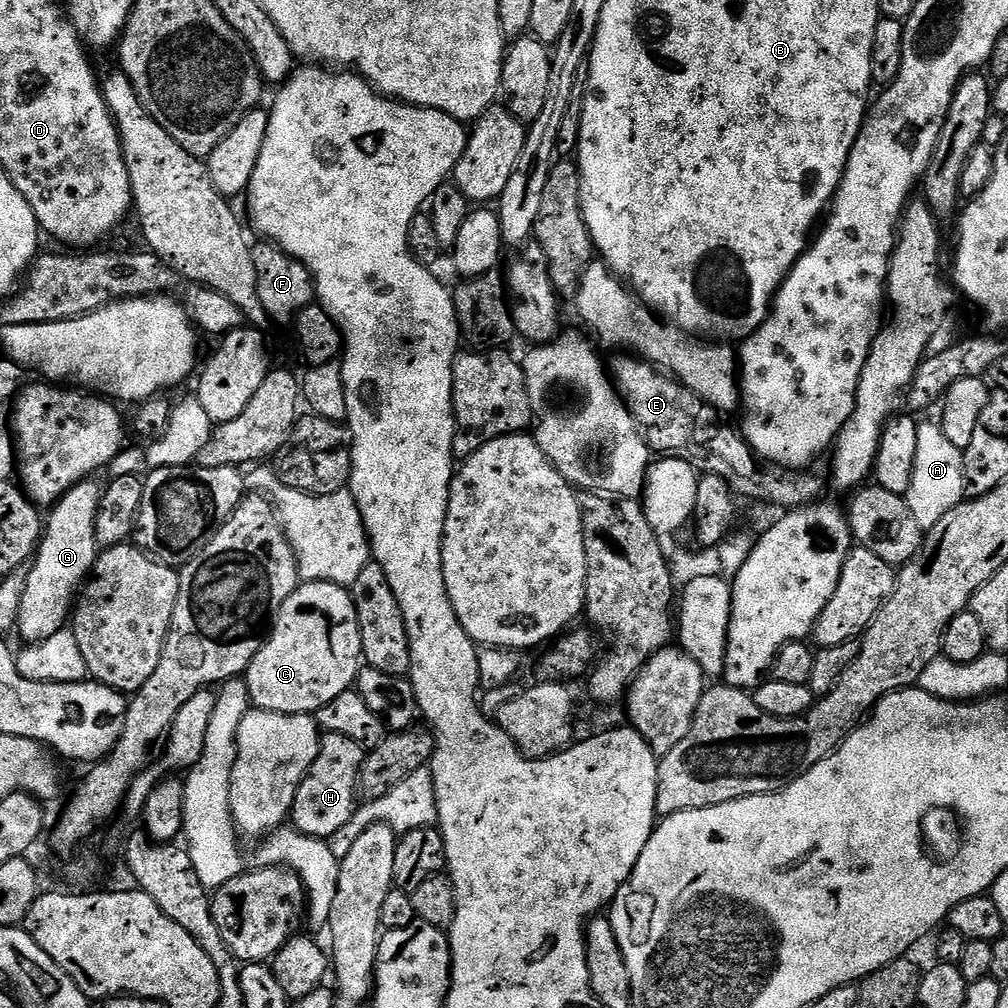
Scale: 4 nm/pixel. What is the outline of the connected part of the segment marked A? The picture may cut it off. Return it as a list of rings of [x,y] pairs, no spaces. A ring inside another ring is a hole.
[[[921,423],[917,427],[914,474],[910,478],[906,499],[914,522],[918,522],[922,530],[933,528],[938,522],[942,522],[942,518],[965,499],[963,451],[946,438],[939,423]]]

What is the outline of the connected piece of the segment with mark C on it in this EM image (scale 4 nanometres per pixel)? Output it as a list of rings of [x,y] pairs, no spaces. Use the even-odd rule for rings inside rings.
[[[310,580],[301,583],[290,594],[290,598],[286,598],[286,602],[282,602],[282,606],[276,611],[276,619],[272,621],[272,631],[268,633],[264,645],[260,647],[258,654],[254,654],[254,658],[250,662],[246,673],[246,681],[251,707],[270,710],[271,712],[281,712],[282,714],[314,714],[322,706],[326,706],[326,702],[334,702],[334,698],[338,698],[338,694],[349,691],[355,685],[356,675],[360,672],[361,667],[362,634],[358,630],[358,614],[354,610],[351,591],[343,584],[331,584],[325,580]]]

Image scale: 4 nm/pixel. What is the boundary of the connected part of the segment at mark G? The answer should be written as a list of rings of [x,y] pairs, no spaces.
[[[95,479],[84,480],[74,487],[57,503],[46,516],[46,527],[42,532],[38,551],[27,569],[28,577],[22,590],[20,605],[18,606],[15,631],[20,631],[25,645],[46,642],[53,634],[58,634],[69,623],[74,601],[78,596],[78,589],[92,574],[92,567],[96,564],[98,545],[94,534],[94,522],[98,518],[100,506],[101,485],[96,485]]]

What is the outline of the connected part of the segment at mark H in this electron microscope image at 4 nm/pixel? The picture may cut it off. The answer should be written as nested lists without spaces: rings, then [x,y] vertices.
[[[324,732],[321,735],[318,756],[298,786],[290,813],[291,827],[303,836],[328,841],[355,814],[361,762],[361,757],[356,756],[356,752],[358,753],[358,745],[350,742],[350,738],[342,738],[342,734]]]

